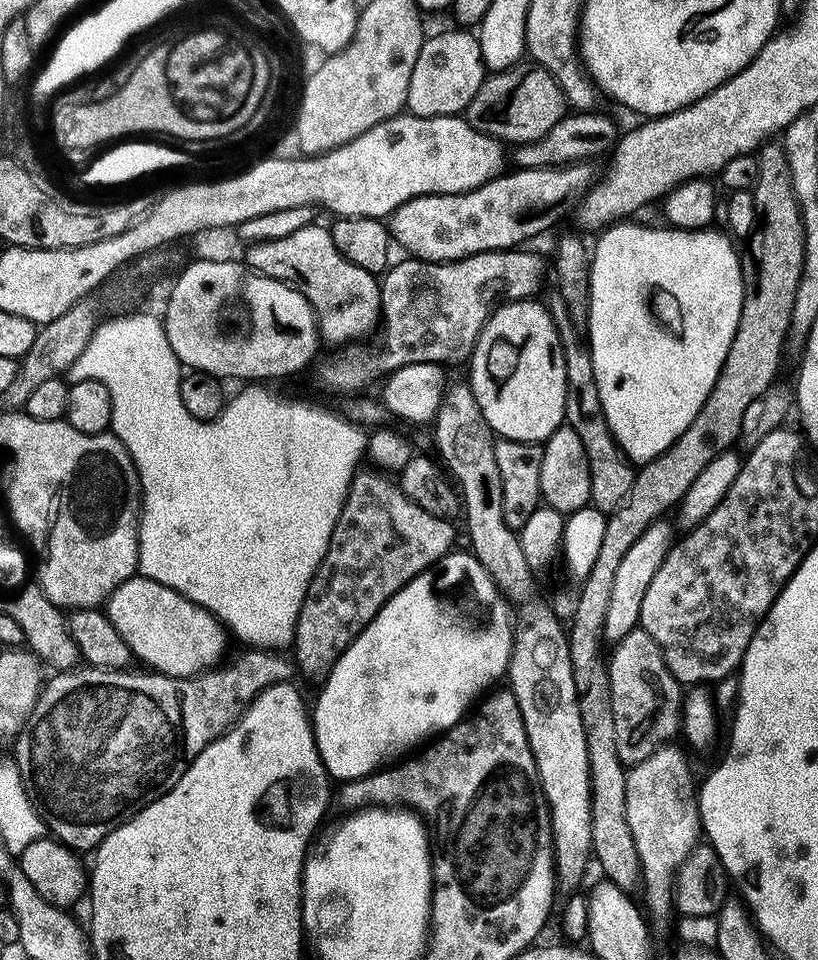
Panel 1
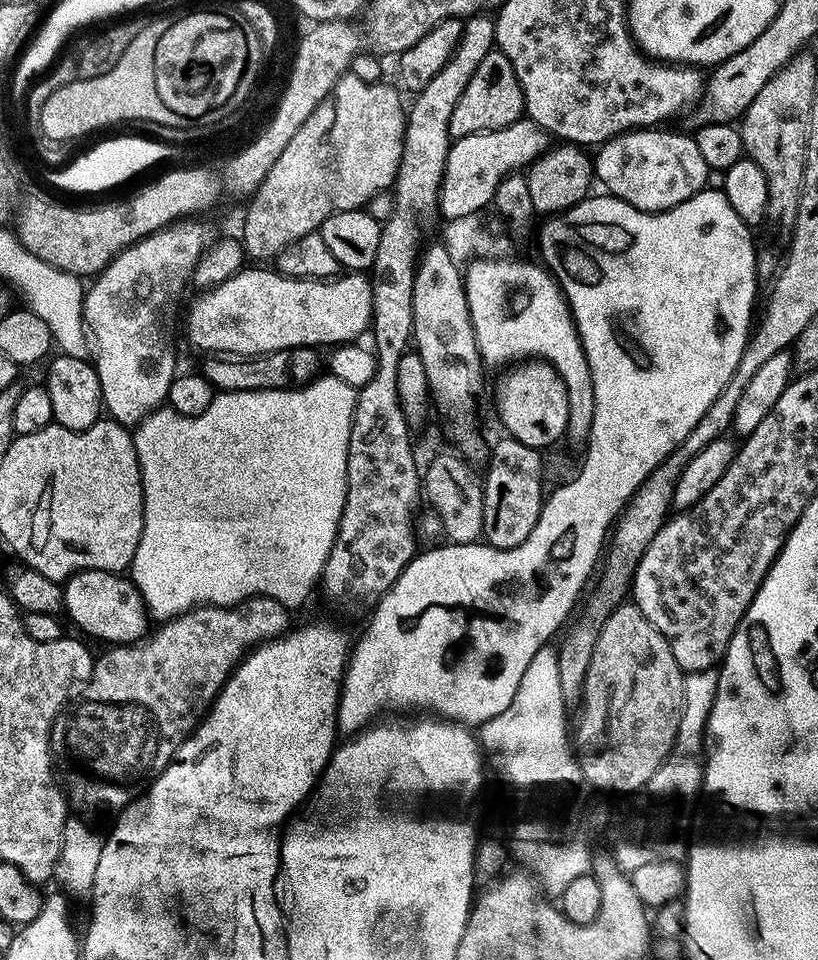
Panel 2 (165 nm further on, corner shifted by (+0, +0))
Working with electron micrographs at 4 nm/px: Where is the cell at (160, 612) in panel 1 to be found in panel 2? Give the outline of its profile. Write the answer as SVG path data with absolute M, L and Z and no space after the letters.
M82 570L63 581L63 611L85 632L85 637L105 640L108 646L135 644L150 628L148 609L136 585L127 575L106 570Z

